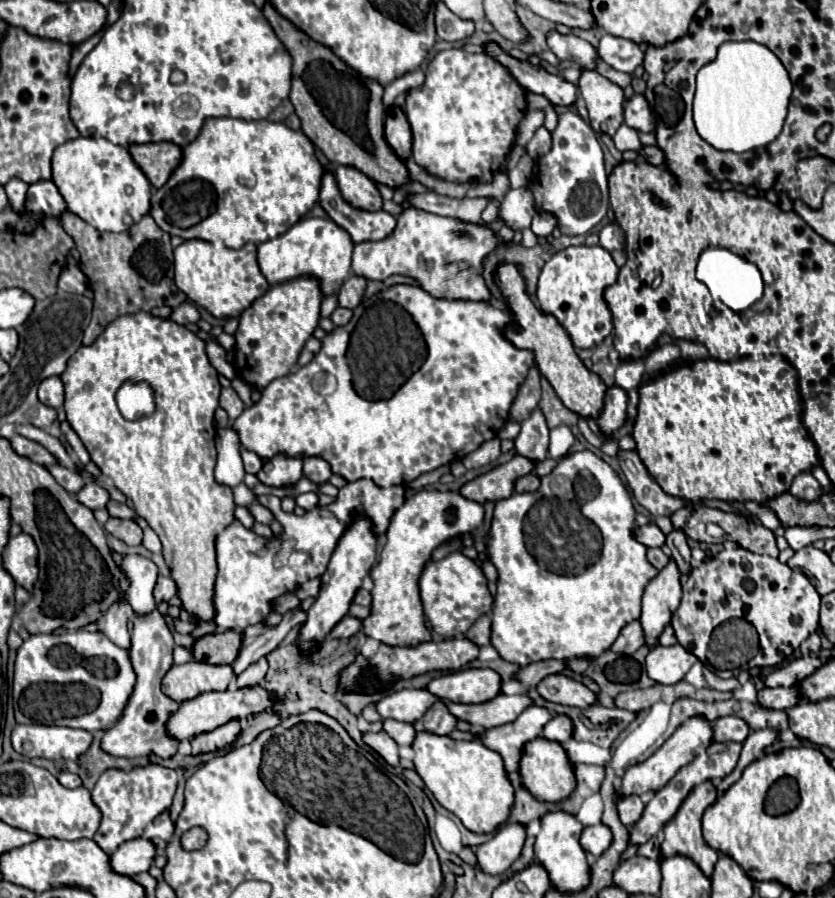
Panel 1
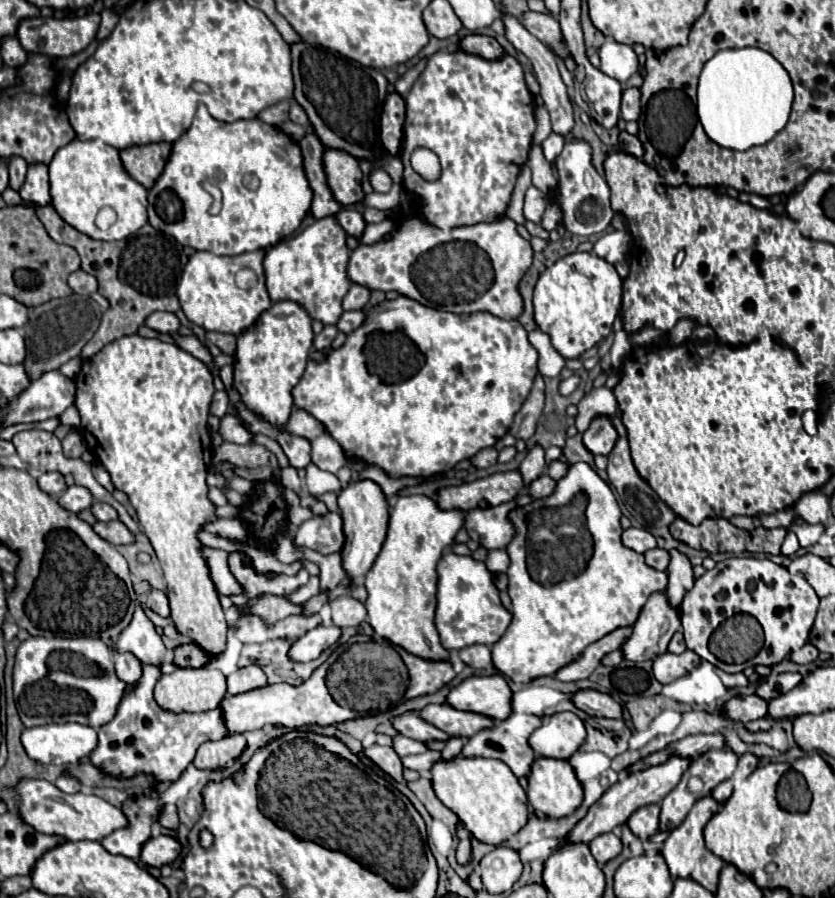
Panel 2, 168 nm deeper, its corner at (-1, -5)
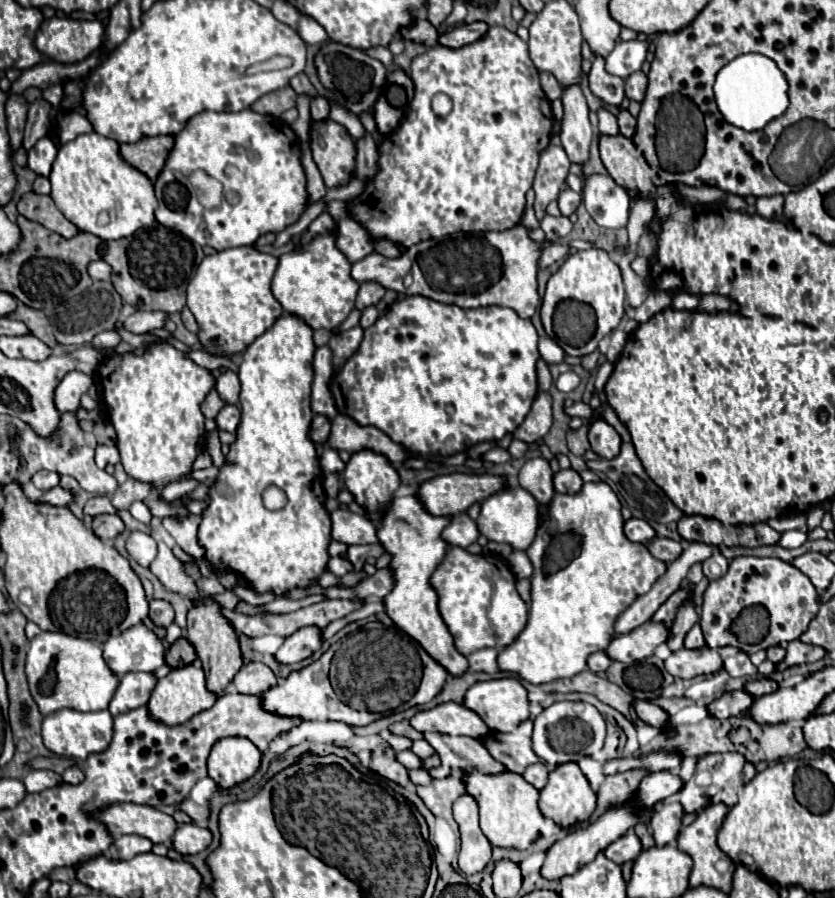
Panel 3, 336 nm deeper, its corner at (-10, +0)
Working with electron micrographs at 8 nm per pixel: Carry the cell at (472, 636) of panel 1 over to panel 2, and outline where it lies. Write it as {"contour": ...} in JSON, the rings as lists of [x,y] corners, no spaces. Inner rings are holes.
{"contour":[[[469,645],[469,647],[463,647],[459,651],[461,659],[471,665],[471,667],[477,667],[477,669],[483,669],[491,663],[491,649],[487,645]]]}

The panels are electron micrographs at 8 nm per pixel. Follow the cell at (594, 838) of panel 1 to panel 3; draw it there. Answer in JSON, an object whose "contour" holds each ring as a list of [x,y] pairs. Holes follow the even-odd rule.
{"contour":[[[630,828],[624,836],[620,836],[616,842],[612,842],[612,844],[604,850],[606,858],[610,858],[610,860],[616,862],[616,864],[624,864],[624,862],[636,860],[640,852],[642,852],[642,842],[640,842],[640,838],[636,836],[634,828]]]}

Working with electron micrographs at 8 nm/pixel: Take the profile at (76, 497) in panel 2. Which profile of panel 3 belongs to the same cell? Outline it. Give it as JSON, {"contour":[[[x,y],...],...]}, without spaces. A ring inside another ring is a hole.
{"contour":[[[54,486],[48,492],[44,492],[36,502],[46,502],[46,504],[52,504],[52,506],[66,506],[72,500],[72,496],[74,496],[74,492],[68,492],[60,486]]]}

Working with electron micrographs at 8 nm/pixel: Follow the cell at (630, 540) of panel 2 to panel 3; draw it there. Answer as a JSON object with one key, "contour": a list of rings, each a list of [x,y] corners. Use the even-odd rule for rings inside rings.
{"contour":[[[630,518],[630,520],[626,520],[626,524],[624,524],[624,534],[628,536],[628,540],[640,542],[640,544],[648,544],[648,542],[656,536],[656,532],[652,530],[652,526],[650,526],[648,522],[640,520],[640,518]]]}

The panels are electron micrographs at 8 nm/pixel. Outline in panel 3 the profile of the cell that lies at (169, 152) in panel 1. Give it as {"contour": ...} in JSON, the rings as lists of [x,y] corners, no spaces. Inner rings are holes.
{"contour":[[[174,136],[142,138],[134,144],[120,144],[120,156],[130,166],[140,170],[154,182],[168,158],[172,146],[174,146]]]}

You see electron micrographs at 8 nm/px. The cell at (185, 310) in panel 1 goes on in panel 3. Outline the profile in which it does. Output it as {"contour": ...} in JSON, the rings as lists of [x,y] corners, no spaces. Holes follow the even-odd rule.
{"contour":[[[134,312],[122,320],[122,328],[132,334],[144,334],[154,328],[162,328],[166,314],[162,312]]]}

